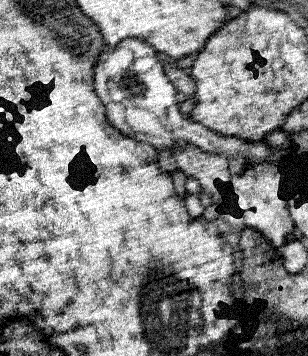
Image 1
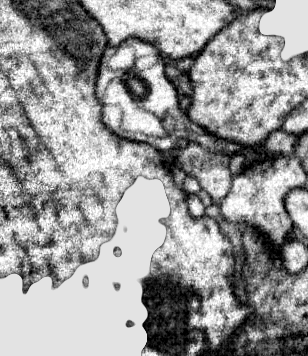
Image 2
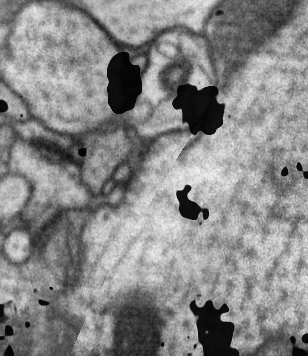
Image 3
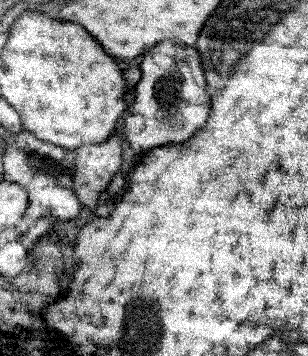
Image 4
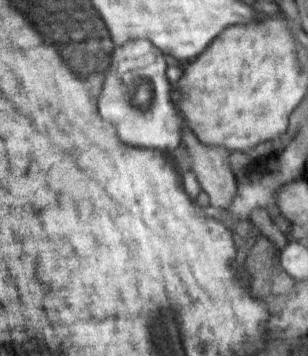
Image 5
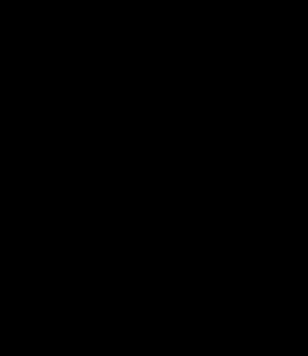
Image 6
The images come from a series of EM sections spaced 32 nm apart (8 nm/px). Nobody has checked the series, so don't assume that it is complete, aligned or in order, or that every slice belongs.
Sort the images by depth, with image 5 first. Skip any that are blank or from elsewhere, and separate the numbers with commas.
5, 4, 3, 2, 1

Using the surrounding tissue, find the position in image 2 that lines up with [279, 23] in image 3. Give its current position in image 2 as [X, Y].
[22, 11]

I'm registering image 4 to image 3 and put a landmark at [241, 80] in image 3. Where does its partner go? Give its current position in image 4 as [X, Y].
[247, 68]

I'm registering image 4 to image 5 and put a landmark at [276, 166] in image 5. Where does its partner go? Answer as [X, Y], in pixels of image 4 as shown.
[31, 166]

